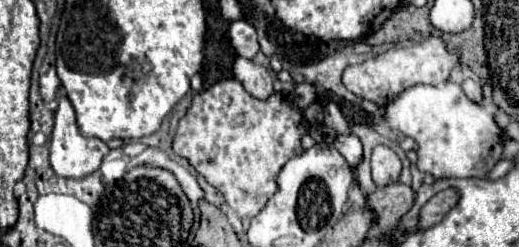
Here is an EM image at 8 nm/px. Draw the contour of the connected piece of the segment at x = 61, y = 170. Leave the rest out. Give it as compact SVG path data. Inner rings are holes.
M59 95L59 105L55 109L55 125L53 125L53 135L51 135L51 155L49 155L53 171L61 177L85 177L85 175L93 173L95 169L99 169L101 159L107 151L109 149L101 139L85 137L79 131L71 101L65 95Z

